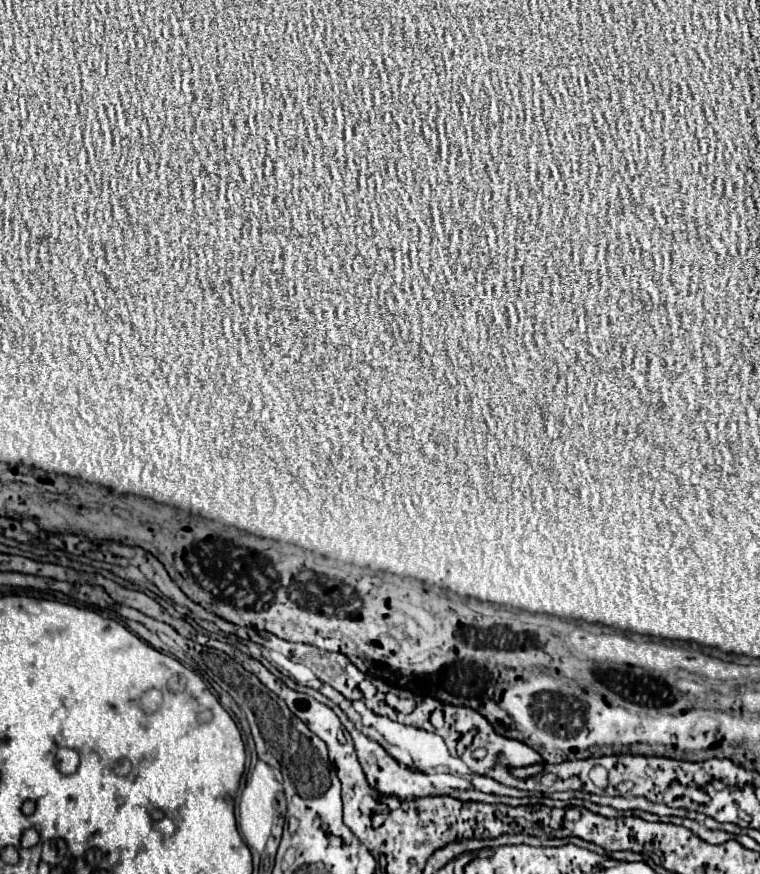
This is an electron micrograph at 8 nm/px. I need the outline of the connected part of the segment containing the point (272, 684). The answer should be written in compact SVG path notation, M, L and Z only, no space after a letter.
M247 657L243 663L245 663L245 667L251 673L257 673L259 681L263 679L261 683L265 687L269 687L281 699L285 699L285 703L289 705L289 709L291 709L293 715L297 715L317 737L321 737L327 743L329 757L331 757L331 747L335 745L335 741L331 741L331 739L337 739L337 733L343 729L343 725L337 719L337 715L327 705L321 705L313 697L289 689L279 677L275 677L271 671L267 671L259 661Z

